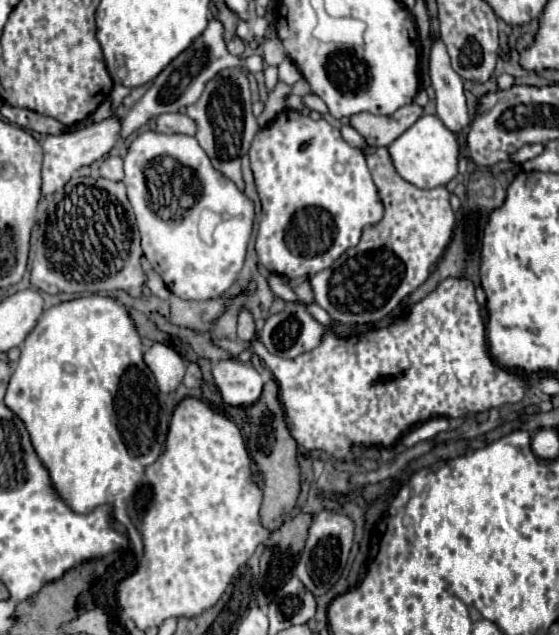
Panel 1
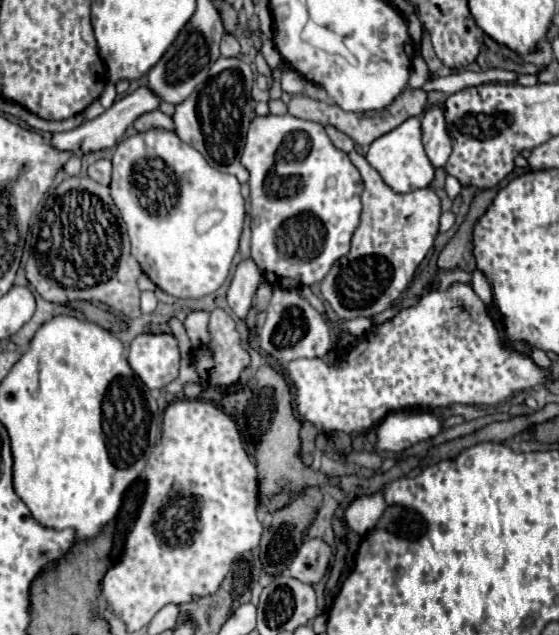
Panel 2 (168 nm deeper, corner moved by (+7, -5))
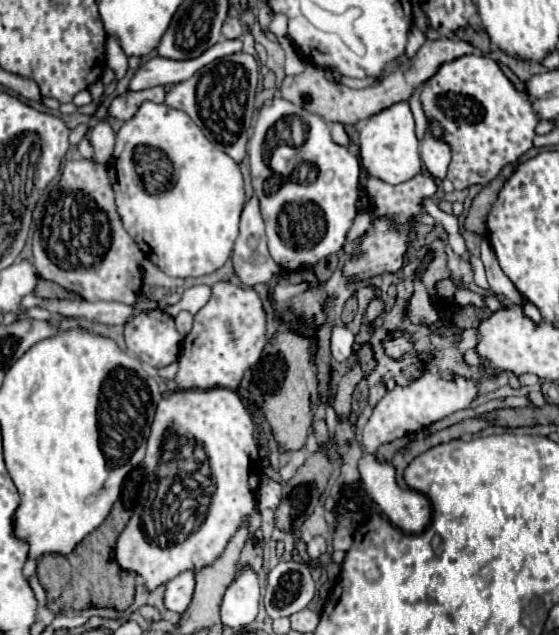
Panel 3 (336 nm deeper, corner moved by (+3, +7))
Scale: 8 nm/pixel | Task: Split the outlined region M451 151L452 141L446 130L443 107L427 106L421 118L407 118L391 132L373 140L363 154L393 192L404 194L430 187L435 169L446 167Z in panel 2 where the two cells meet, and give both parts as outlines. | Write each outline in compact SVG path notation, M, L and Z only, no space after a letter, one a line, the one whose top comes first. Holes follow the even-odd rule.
M427 106L420 121L423 147L431 167L446 167L452 151L452 141L446 130L443 107Z
M420 117L407 118L391 132L373 140L363 152L365 159L379 172L383 182L398 194L428 188L435 176L435 169L431 167L423 147L420 119Z

